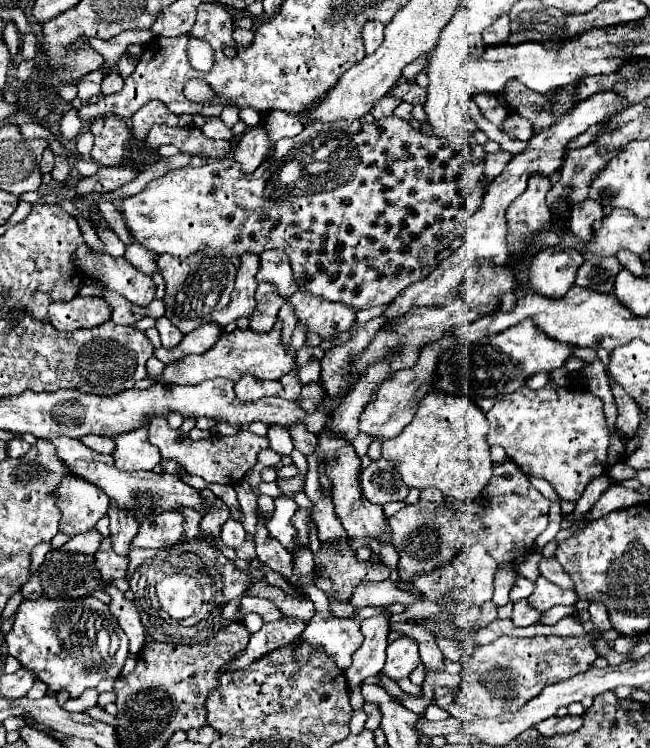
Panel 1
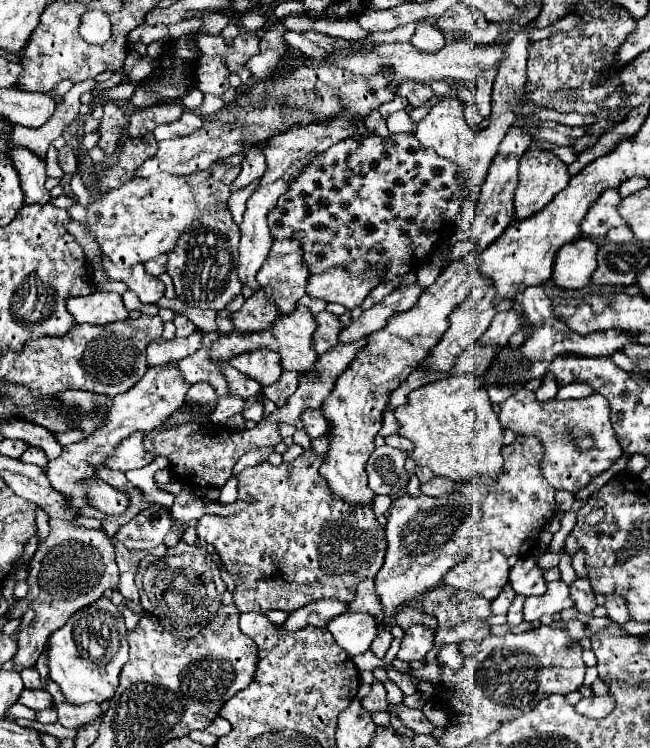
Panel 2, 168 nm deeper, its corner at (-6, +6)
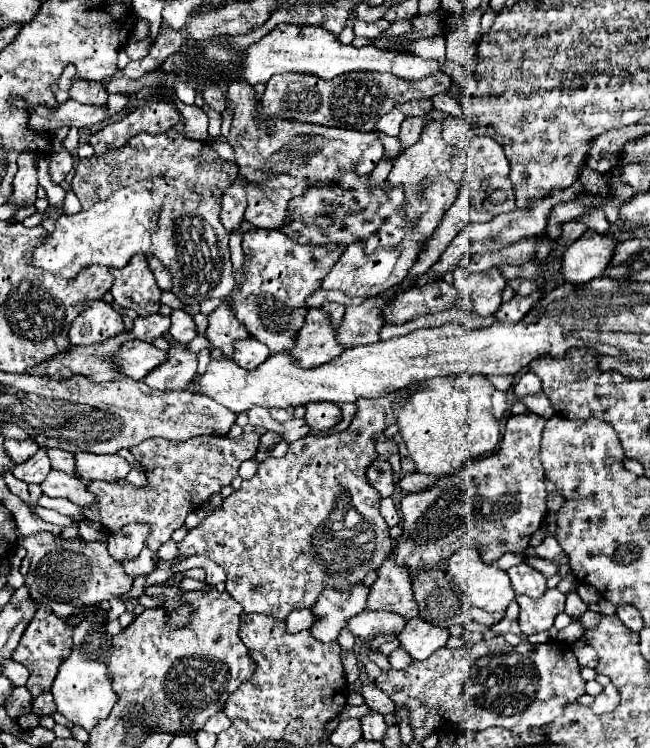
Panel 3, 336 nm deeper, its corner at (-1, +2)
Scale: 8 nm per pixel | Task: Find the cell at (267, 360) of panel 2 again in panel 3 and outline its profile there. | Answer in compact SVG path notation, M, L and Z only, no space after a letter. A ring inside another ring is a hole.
M256 339L236 341L236 345L234 345L234 357L232 359L236 365L240 365L246 371L258 367L262 361L266 361L266 357L270 357L270 349L266 349L266 345L262 345Z

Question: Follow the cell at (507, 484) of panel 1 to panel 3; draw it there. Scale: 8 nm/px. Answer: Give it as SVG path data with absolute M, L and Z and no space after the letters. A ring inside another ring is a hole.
M534 413L512 415L506 423L506 431L500 449L480 461L468 463L462 471L454 475L440 477L434 487L410 493L402 499L402 535L394 541L394 559L406 565L412 573L414 569L434 569L434 565L444 563L456 549L466 545L466 539L474 539L480 545L480 553L486 563L496 563L504 553L522 553L534 531L540 529L542 519L548 511L546 507L546 475L540 463L540 437L546 419Z

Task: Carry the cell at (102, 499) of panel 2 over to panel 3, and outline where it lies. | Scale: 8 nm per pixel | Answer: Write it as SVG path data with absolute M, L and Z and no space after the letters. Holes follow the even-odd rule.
M50 471L50 475L40 483L42 493L50 497L64 497L80 507L94 505L94 495L86 489L86 485L78 477L68 477L62 471Z

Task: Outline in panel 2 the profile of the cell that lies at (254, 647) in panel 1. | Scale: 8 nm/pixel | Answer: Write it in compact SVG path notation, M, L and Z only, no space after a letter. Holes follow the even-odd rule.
M335 597L313 601L313 603L305 605L303 609L297 609L297 611L289 613L285 625L281 625L279 629L283 629L283 631L295 631L295 629L303 629L307 625L323 629L333 617L337 617L337 615L341 615L345 611L347 611L347 603L339 601Z

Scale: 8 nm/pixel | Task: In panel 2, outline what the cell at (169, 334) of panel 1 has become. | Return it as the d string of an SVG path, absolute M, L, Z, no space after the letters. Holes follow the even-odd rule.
M177 315L177 317L173 319L173 323L175 323L175 327L177 327L177 337L189 337L191 333L197 331L197 327L195 327L185 315Z

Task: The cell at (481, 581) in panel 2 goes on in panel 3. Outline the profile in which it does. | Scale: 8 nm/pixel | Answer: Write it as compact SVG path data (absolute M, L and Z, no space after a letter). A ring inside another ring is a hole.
M462 549L462 553L454 553L446 569L460 591L470 597L472 605L484 611L502 611L516 597L508 573L498 565L482 563L474 551Z

